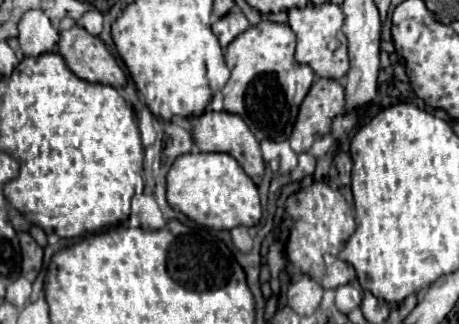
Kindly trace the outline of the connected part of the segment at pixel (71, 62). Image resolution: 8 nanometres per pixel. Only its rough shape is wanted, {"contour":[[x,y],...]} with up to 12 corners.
{"contour":[[80,25],[60,31],[58,53],[84,81],[126,85],[106,45]]}

